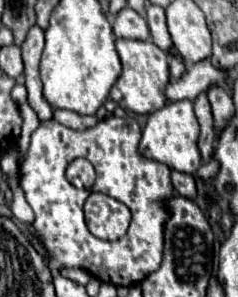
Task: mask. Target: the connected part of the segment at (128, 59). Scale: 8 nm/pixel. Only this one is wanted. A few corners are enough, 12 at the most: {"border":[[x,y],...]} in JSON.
{"border":[[117,39],[123,71],[111,99],[137,115],[167,103],[167,55]]}

